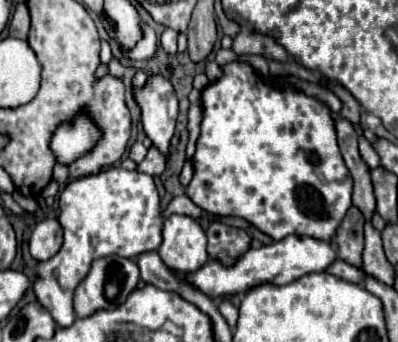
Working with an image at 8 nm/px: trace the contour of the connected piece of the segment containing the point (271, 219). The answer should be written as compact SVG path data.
M230 62L230 64L222 66L222 70L224 70L224 76L220 76L216 82L212 82L202 92L204 120L202 120L202 132L200 132L200 138L196 144L196 154L194 154L194 178L186 188L188 198L206 212L220 214L220 216L244 218L246 222L256 226L260 232L268 234L272 240L282 240L284 236L294 234L294 236L310 236L314 240L322 240L322 242L332 244L336 230L338 230L342 218L346 216L346 210L352 206L352 178L348 176L348 168L340 156L340 148L336 142L336 130L334 130L334 118L330 116L330 108L324 102L310 98L294 88L280 90L272 84L266 84L248 64Z

